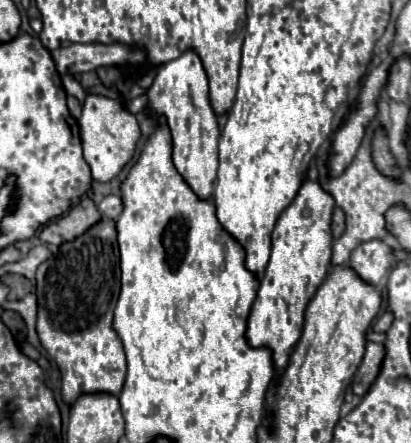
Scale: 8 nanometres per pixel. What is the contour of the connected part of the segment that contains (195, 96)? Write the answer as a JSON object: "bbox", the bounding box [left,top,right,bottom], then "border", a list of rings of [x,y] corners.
{"bbox":[146,50,218,198],"border":[[[194,50],[160,66],[152,88],[146,90],[154,116],[166,116],[172,130],[172,162],[200,198],[210,198],[218,170],[218,120],[208,96],[208,76]]]}

